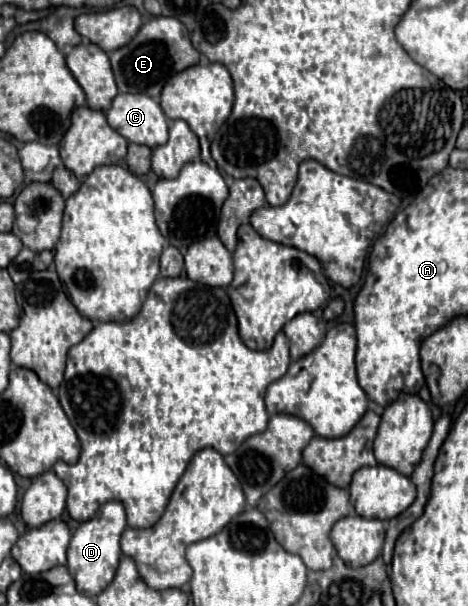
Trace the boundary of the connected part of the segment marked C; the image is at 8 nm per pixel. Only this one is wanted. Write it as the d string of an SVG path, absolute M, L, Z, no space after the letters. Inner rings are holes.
M119 93L107 111L107 121L129 143L157 147L167 141L167 117L159 103L143 93Z

